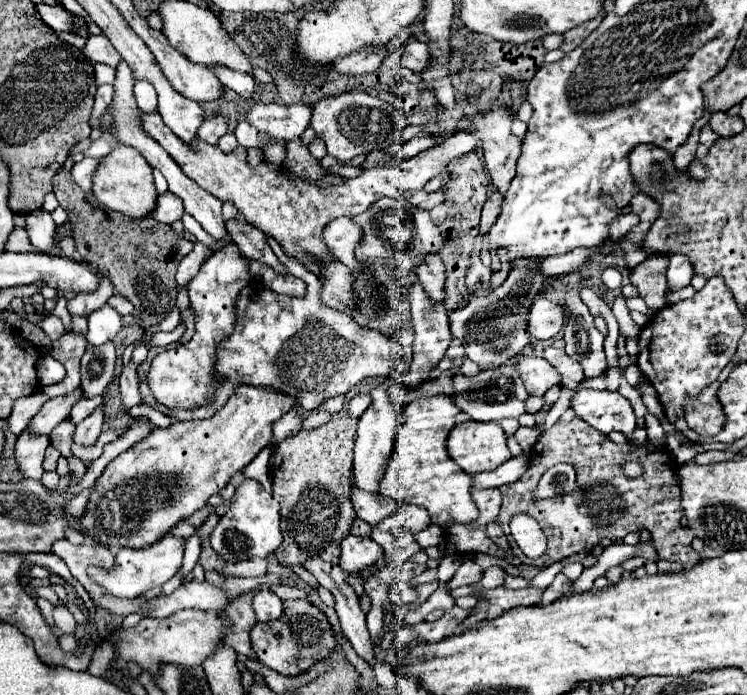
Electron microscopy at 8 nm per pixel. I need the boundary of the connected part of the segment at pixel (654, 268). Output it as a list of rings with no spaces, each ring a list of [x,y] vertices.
[[[652,254],[630,274],[630,282],[638,288],[640,298],[648,304],[650,310],[666,306],[666,268],[668,256]]]

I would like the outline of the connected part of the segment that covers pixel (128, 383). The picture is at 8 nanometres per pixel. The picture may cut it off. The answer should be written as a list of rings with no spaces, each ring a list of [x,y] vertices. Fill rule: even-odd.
[[[130,362],[128,366],[124,366],[120,378],[120,402],[122,402],[122,412],[128,412],[132,406],[136,406],[142,398],[138,392],[138,374],[136,374],[136,366]]]

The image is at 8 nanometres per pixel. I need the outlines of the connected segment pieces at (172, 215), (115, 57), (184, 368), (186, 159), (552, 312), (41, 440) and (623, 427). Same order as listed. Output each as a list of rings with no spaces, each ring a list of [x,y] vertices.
[[[164,192],[158,196],[154,212],[150,212],[150,218],[158,220],[158,222],[174,222],[178,218],[182,218],[184,208],[182,208],[182,200],[178,196],[174,196],[172,192]]]
[[[90,36],[86,40],[86,46],[82,48],[82,54],[90,62],[102,62],[102,64],[108,64],[112,68],[116,68],[118,62],[122,60],[118,50],[110,44],[110,40],[106,36]]]
[[[234,244],[224,246],[218,252],[212,252],[212,256],[200,266],[200,272],[190,280],[188,294],[190,294],[190,308],[194,310],[195,332],[192,340],[184,346],[178,346],[176,350],[166,350],[158,354],[152,362],[148,384],[154,392],[154,398],[168,406],[168,408],[194,408],[210,402],[212,398],[212,370],[214,370],[214,350],[220,340],[232,333],[236,314],[234,304],[238,298],[238,292],[248,284],[248,264],[238,254],[238,248]]]
[[[158,110],[154,112],[142,112],[140,124],[146,134],[150,134],[182,168],[182,172],[192,178],[200,188],[204,188],[208,194],[220,198],[220,200],[232,200],[238,212],[248,220],[250,224],[256,224],[264,234],[272,236],[286,254],[298,258],[310,272],[316,274],[312,262],[318,258],[334,258],[330,256],[326,244],[322,242],[322,228],[340,216],[348,214],[362,214],[372,202],[376,202],[382,196],[398,198],[406,190],[422,190],[422,186],[438,176],[444,168],[444,164],[452,158],[459,158],[464,153],[475,150],[478,139],[472,133],[452,132],[452,136],[446,144],[440,144],[432,150],[420,152],[414,158],[402,160],[396,166],[378,166],[364,170],[360,176],[344,180],[338,186],[318,188],[316,184],[308,184],[302,180],[290,180],[284,168],[272,168],[266,162],[258,164],[256,168],[250,168],[246,164],[246,148],[238,146],[234,152],[224,154],[218,146],[210,146],[204,140],[194,140],[194,148],[190,144],[182,144],[174,132],[162,122],[162,116]]]
[[[536,298],[530,306],[528,316],[528,334],[536,340],[550,340],[562,330],[564,322],[564,308],[544,298]]]
[[[24,430],[18,440],[16,440],[16,464],[20,472],[26,478],[40,480],[44,474],[42,462],[44,462],[44,452],[50,444],[48,436],[34,436],[28,430]]]
[[[582,388],[572,396],[570,408],[602,434],[618,430],[628,436],[636,430],[634,410],[618,392]]]

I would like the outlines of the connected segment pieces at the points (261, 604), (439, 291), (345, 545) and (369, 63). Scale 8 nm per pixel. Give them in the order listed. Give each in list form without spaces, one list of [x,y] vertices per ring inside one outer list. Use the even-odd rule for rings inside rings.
[[[260,590],[254,596],[254,612],[258,622],[278,620],[282,614],[282,600],[270,590]]]
[[[438,254],[422,256],[416,274],[432,300],[444,300],[444,264]]]
[[[348,534],[342,544],[342,554],[340,554],[340,566],[346,572],[360,572],[372,564],[384,554],[380,544],[376,544],[372,538],[360,538],[354,534]]]
[[[378,46],[378,48],[362,48],[356,54],[350,54],[346,58],[338,58],[336,64],[332,64],[332,68],[338,74],[362,76],[362,74],[376,72],[376,68],[380,66],[380,62],[382,62],[384,56],[386,56],[384,46]]]

